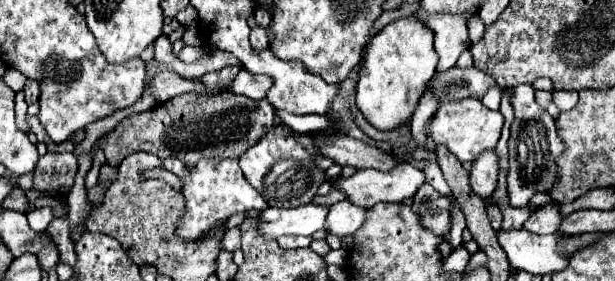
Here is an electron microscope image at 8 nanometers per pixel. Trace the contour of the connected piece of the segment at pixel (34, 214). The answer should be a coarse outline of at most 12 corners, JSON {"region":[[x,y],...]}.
{"region":[[35,208],[27,214],[29,226],[43,232],[53,220],[51,208]]}

